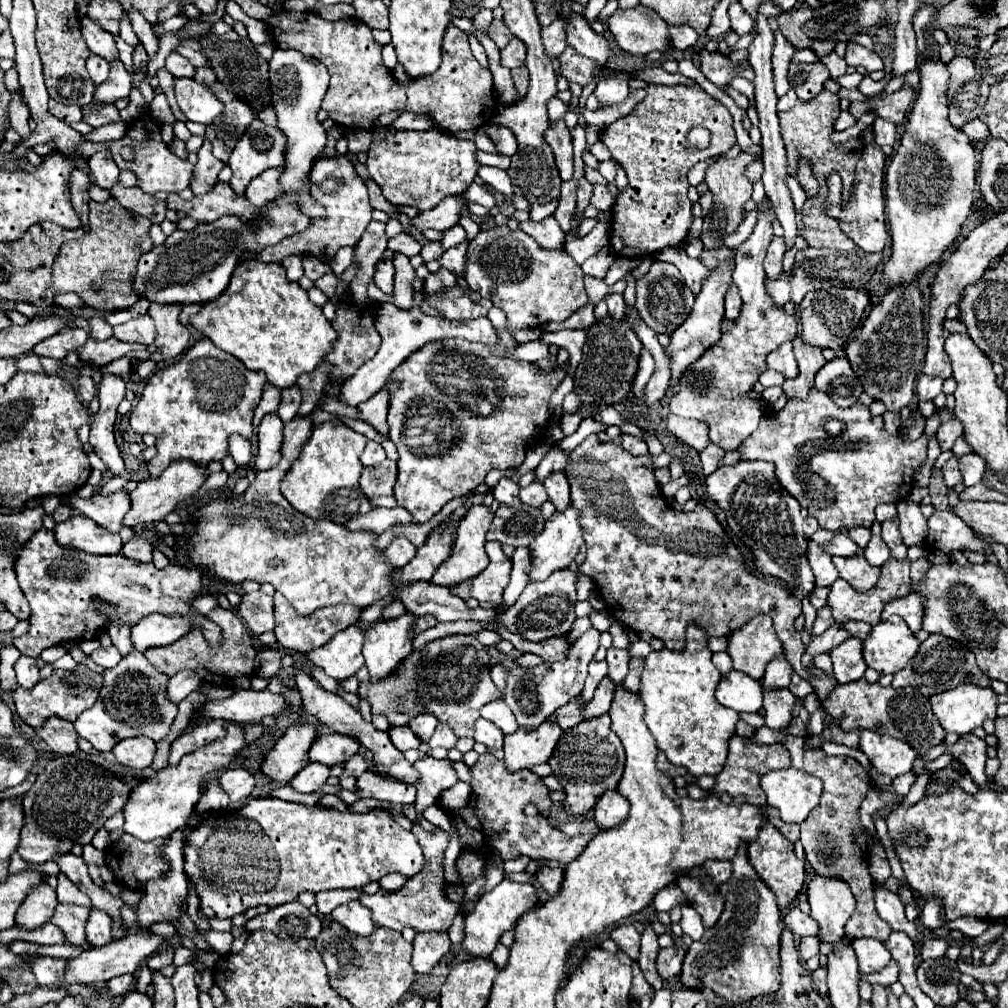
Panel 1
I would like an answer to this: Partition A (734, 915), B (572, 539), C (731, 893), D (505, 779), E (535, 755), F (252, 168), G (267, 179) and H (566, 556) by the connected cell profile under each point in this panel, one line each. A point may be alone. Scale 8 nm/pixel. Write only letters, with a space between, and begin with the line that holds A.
A C
B H
D
E
F
G

